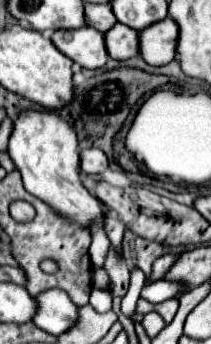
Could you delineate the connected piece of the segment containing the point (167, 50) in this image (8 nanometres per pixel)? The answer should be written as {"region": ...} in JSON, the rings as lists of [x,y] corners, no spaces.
{"region":[[[172,17],[140,31],[140,57],[150,65],[168,65],[176,57],[178,25]]]}

